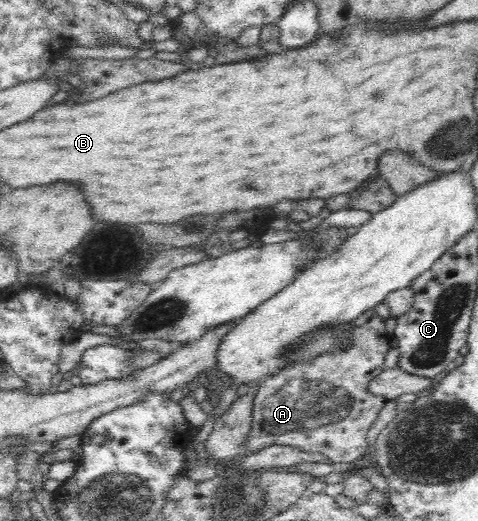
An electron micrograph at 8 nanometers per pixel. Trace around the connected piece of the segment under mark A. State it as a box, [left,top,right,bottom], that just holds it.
[245,309,392,463]

